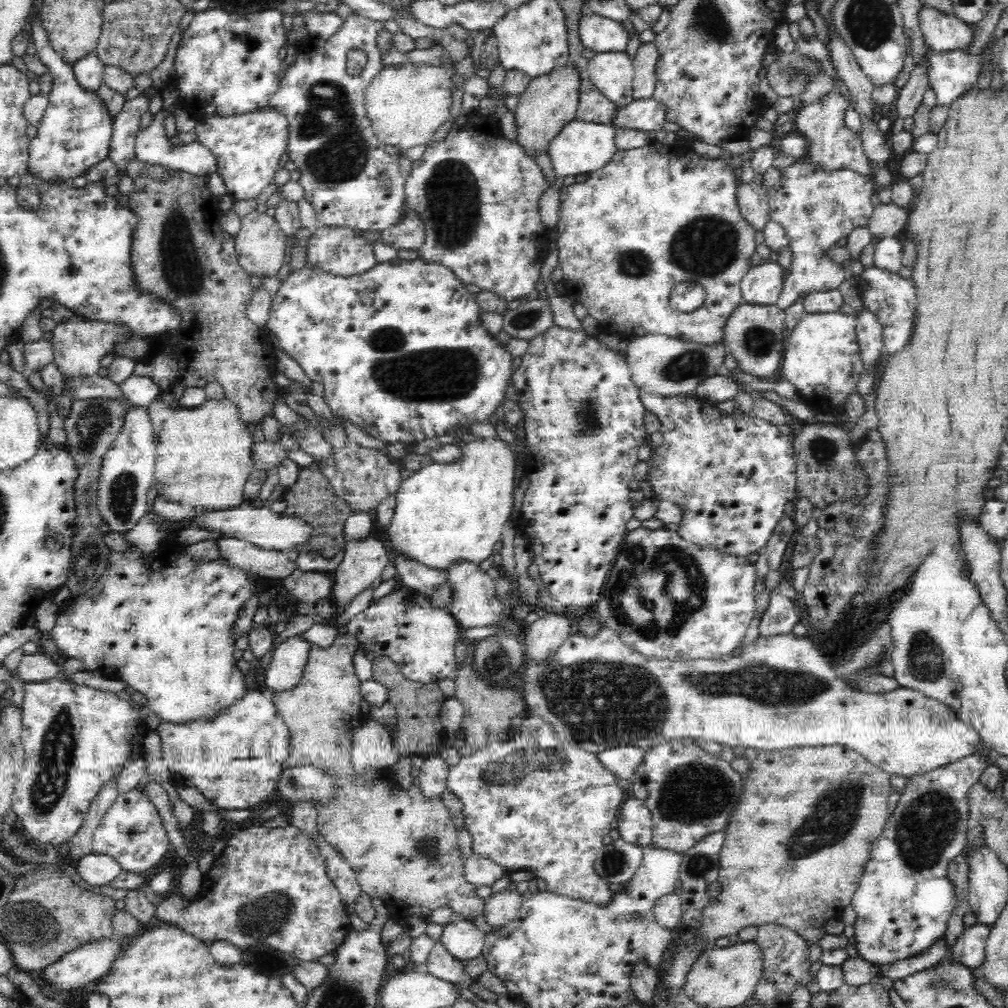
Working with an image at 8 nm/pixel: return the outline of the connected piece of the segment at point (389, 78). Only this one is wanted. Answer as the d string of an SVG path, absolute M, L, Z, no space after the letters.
M404 64L385 67L365 90L365 109L378 140L396 146L399 150L400 172L410 174L412 160L406 152L420 144L427 145L430 138L450 116L452 108L452 81L444 68L430 68L428 64Z

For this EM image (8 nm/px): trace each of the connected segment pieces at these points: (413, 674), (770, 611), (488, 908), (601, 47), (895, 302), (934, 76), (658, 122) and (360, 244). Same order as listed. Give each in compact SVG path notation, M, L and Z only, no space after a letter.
M401 588L372 601L366 610L359 612L357 615L352 613L347 628L348 633L358 639L366 652L372 650L376 656L387 656L399 666L404 677L421 684L440 683L452 674L456 662L456 657L454 657L456 642L463 635L463 630L452 613L442 607L433 605L426 595L421 595L416 590L406 588Z
M775 590L770 593L770 605L761 616L759 634L768 637L788 634L798 621L798 611L794 601Z
M505 891L496 896L488 897L483 913L484 921L492 931L507 926L521 908L521 895L516 891Z
M589 11L580 19L579 35L581 44L598 54L605 52L624 54L630 38L622 23Z
M878 267L865 268L858 276L857 288L865 311L874 313L878 323L882 325L883 352L896 354L908 342L912 334L914 314L916 314L916 289L910 278L900 277Z
M933 52L928 59L928 85L935 92L938 105L949 106L964 90L976 86L981 58L967 52Z
M634 98L632 102L616 108L612 127L642 132L657 131L664 124L664 105L650 98Z
M319 224L306 240L306 261L320 265L324 273L331 275L354 276L362 274L376 266L372 242L362 236L364 231L344 226L326 226Z

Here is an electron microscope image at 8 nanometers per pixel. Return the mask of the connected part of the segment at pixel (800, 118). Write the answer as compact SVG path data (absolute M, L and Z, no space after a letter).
M839 92L828 93L816 103L808 103L796 116L796 130L807 142L805 158L815 162L823 170L840 170L850 168L863 175L871 174L871 164L865 155L861 138L858 132L846 128L844 124L844 111L850 104Z

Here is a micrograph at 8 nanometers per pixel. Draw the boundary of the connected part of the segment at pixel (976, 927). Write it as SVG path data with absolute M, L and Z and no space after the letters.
M976 922L964 929L962 936L958 938L956 946L952 948L952 954L958 963L968 968L979 968L985 959L985 945L989 938L990 927Z

